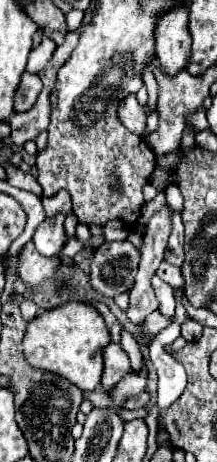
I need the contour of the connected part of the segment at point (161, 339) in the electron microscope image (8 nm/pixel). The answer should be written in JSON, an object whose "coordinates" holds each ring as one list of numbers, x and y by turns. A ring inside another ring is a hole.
{"coordinates":[[174,289,176,300,175,319,149,345,149,359,155,365,157,377,159,377,159,389,157,389,159,411,165,411,173,401,177,401,179,395,183,393,185,385,187,385,187,373,185,373,183,365,177,363,171,355,167,355,163,351,163,345,171,345,171,341,175,341,179,337,179,329,187,319,185,308,181,303,183,295,183,289]]}

